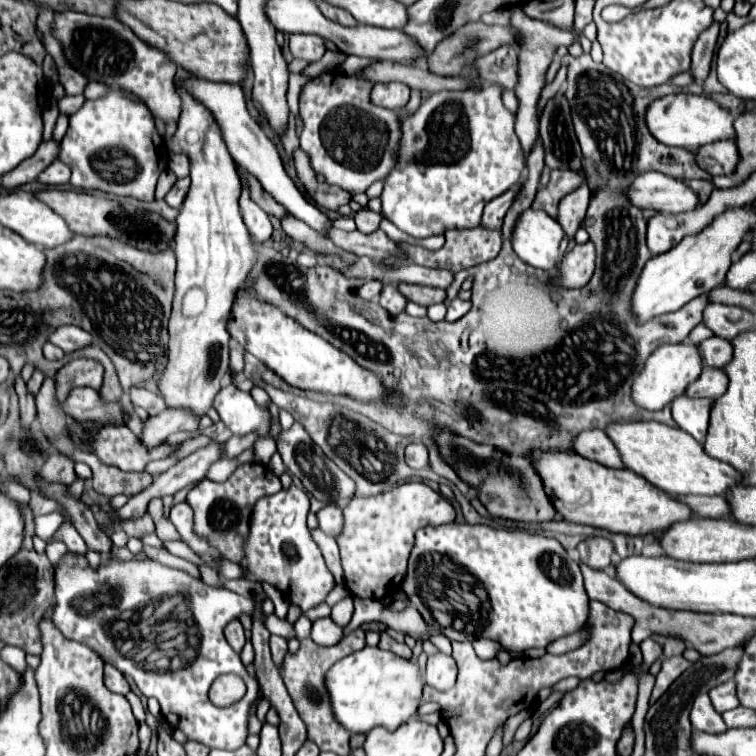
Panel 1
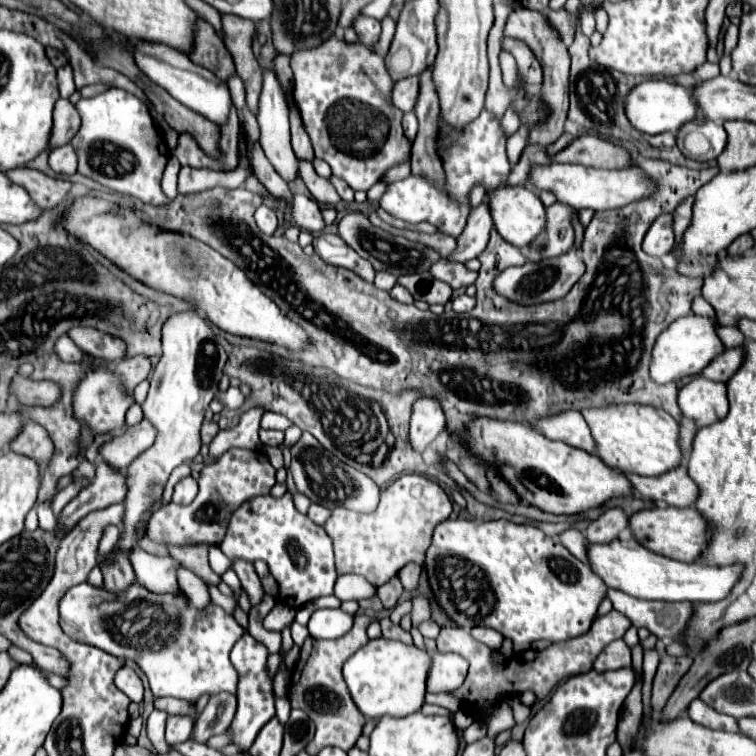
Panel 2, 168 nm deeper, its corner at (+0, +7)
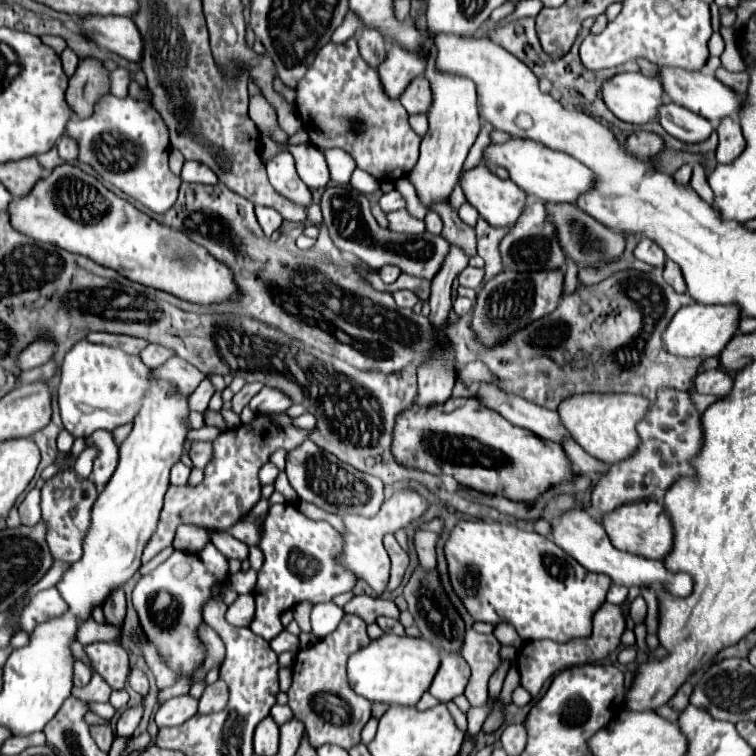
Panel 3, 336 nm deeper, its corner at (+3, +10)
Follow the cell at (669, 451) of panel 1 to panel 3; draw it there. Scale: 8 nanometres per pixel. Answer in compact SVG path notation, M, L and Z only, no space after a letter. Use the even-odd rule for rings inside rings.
M574 394L558 404L560 422L570 432L574 442L578 442L590 456L602 460L606 464L620 462L620 458L628 458L632 450L640 444L636 438L636 422L640 414L648 410L650 400L636 394Z

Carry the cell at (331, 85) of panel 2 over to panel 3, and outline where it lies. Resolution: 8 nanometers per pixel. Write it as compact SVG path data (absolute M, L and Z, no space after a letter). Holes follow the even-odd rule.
M354 38L344 44L328 42L296 90L296 110L314 146L342 148L354 158L360 170L388 182L404 178L418 162L422 138L410 128L408 112L400 100L384 94L378 72L362 60Z

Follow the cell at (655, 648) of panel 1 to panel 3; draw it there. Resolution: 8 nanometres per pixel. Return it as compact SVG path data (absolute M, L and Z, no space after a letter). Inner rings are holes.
M639 595L630 605L630 615L635 624L639 624L644 621L647 615L647 604L644 598Z

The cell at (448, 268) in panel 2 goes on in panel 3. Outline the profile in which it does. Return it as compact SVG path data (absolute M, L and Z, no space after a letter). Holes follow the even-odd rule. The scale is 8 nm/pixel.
M466 266L458 276L460 286L468 286L468 288L478 288L482 278L484 278L484 270L482 268L472 268L472 266Z

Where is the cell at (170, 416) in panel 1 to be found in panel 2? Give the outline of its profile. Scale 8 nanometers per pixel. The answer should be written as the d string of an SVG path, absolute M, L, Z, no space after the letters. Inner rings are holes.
M141 421L125 431L125 435L113 439L111 443L105 443L99 451L101 459L109 465L125 471L145 449L149 449L155 443L155 427L151 421Z

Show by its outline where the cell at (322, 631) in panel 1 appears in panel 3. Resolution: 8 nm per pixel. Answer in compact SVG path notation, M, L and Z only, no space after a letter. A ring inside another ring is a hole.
M328 602L328 604L316 604L312 608L312 632L320 638L328 636L332 630L336 630L336 626L340 624L344 612L342 608L338 608L334 602Z

